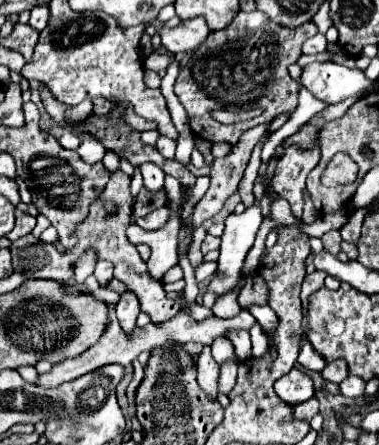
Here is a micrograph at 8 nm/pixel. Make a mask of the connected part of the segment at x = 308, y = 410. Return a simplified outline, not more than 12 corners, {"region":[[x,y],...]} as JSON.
{"region":[[317,398],[293,408],[299,420],[309,420],[319,412]]}

